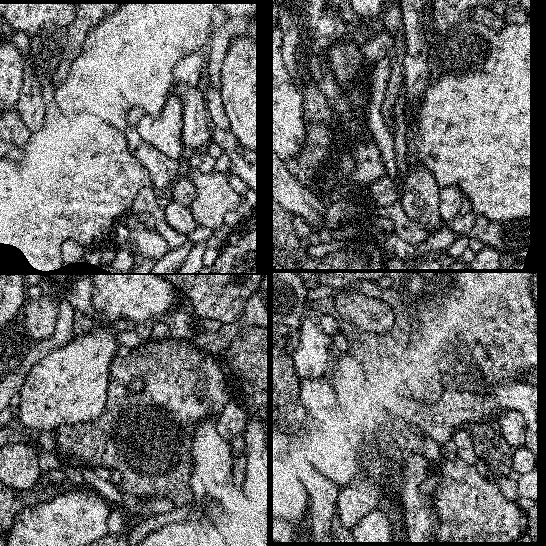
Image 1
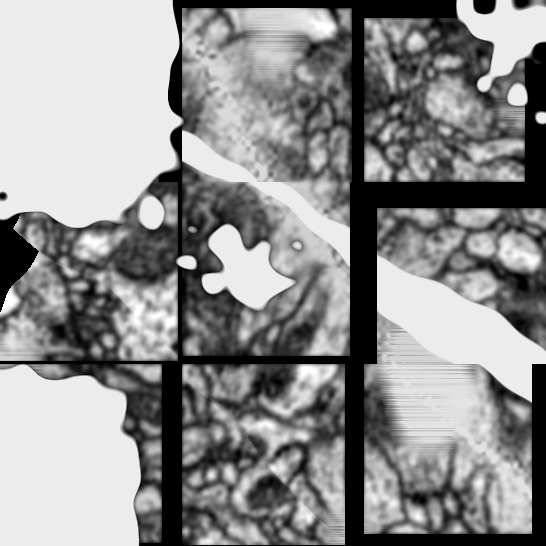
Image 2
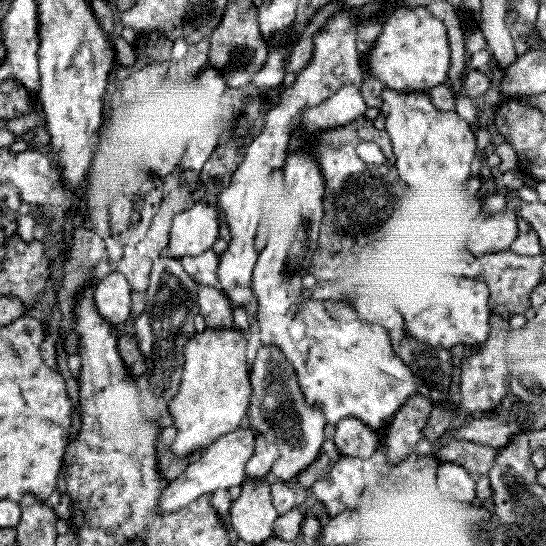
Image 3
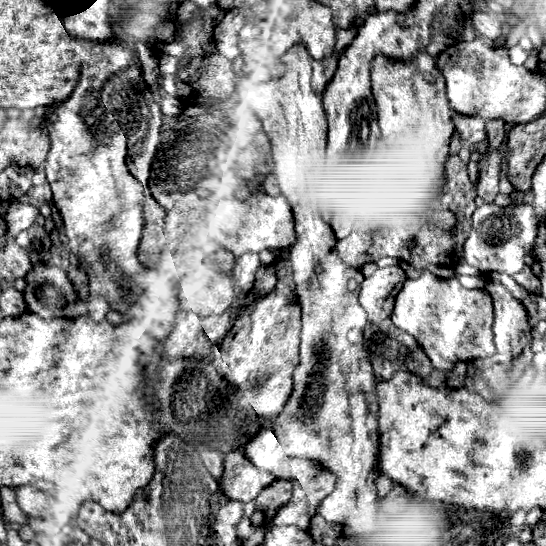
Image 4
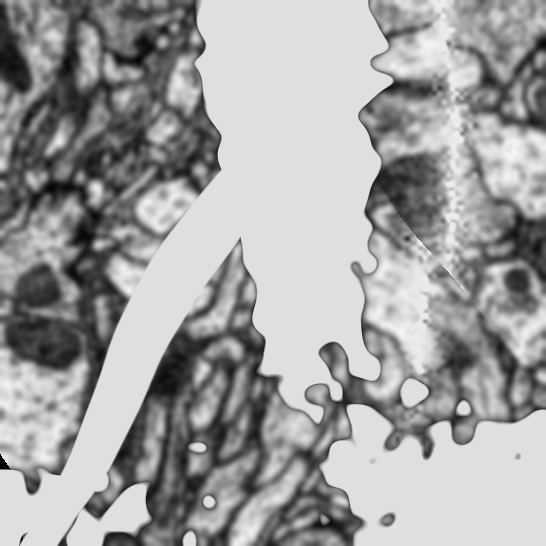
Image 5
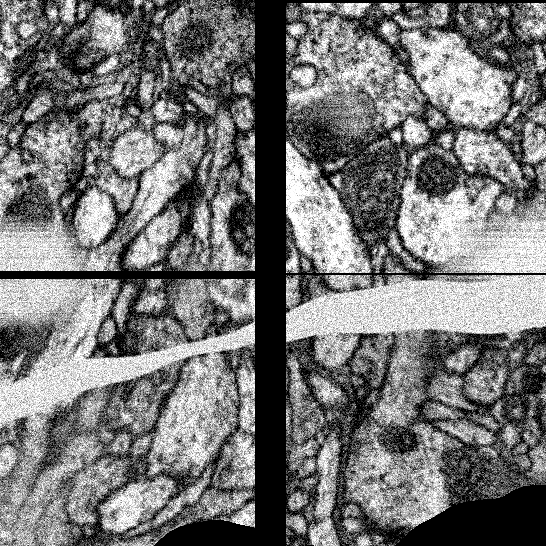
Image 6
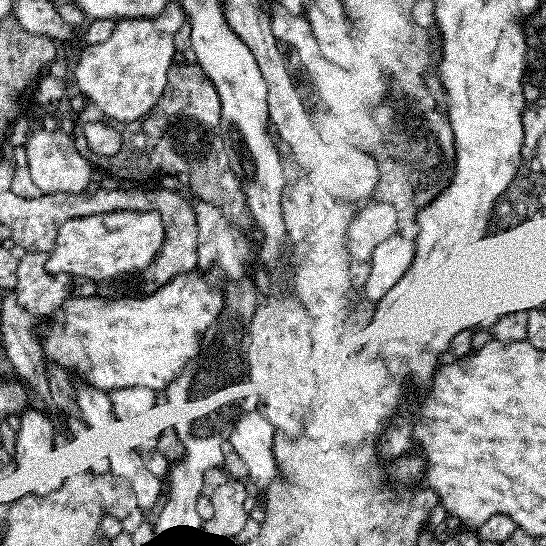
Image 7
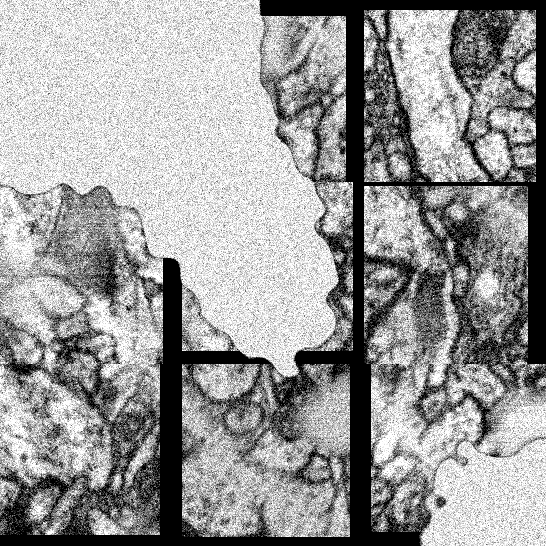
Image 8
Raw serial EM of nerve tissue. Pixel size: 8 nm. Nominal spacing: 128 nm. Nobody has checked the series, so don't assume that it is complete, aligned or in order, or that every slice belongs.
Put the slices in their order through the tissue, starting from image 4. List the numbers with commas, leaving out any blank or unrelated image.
4, 8, 7, 3, 1, 5, 6, 2

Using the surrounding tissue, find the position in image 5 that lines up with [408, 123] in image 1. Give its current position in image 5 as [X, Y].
[165, 425]

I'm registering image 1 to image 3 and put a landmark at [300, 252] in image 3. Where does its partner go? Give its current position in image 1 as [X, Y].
[198, 488]

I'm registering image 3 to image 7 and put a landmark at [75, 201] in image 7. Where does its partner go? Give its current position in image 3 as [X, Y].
[480, 257]

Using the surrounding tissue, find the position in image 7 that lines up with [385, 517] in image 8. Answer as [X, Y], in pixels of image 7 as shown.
[326, 109]

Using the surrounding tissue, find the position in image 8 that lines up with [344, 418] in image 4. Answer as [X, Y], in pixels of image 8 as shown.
[114, 235]

